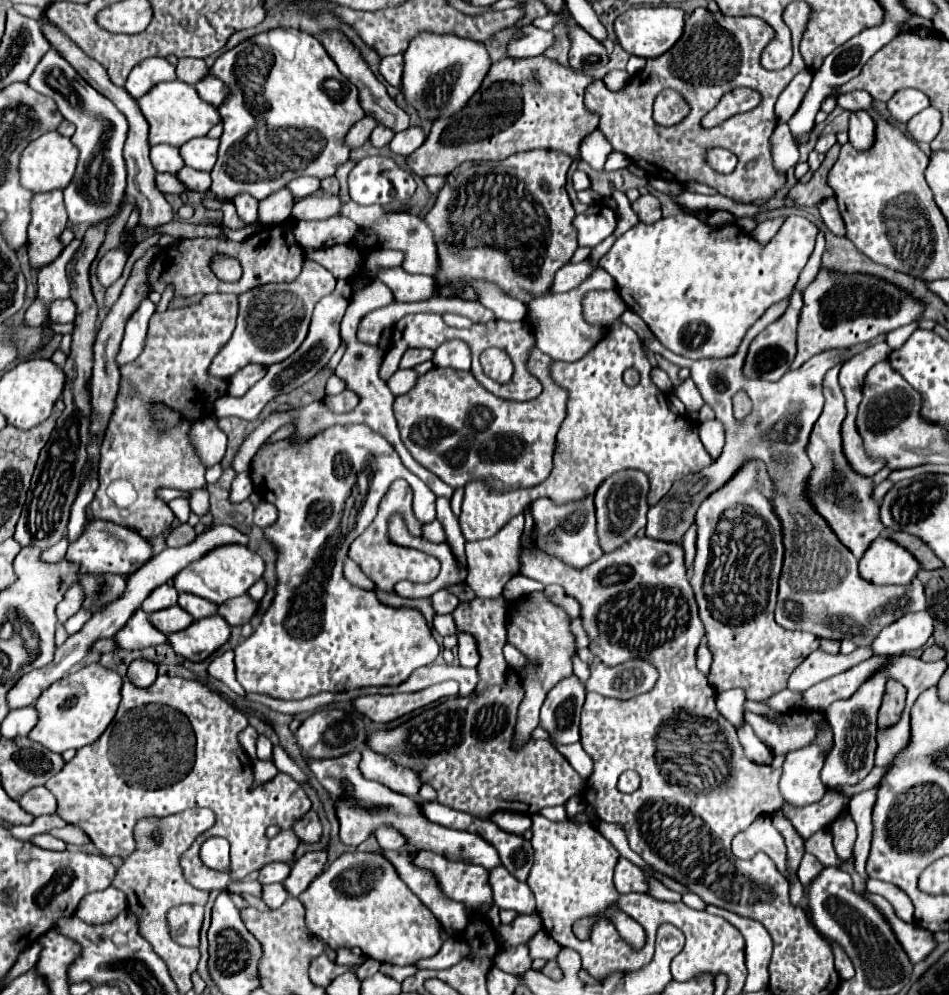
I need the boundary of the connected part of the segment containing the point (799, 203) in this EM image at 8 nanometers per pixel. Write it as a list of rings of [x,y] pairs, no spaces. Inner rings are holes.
[[[836,143],[828,153],[826,153],[826,159],[824,163],[820,165],[820,169],[814,173],[814,177],[810,179],[810,183],[806,185],[794,185],[790,191],[788,191],[788,199],[794,201],[796,207],[812,207],[812,205],[818,205],[822,203],[824,199],[830,199],[834,197],[834,189],[830,189],[828,181],[826,181],[826,175],[828,171],[832,169],[834,161],[838,159],[838,153],[840,153],[840,145]]]

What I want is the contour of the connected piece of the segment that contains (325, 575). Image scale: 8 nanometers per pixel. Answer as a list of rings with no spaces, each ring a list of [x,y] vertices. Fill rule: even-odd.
[[[336,425],[336,427],[330,427],[326,429],[324,433],[318,433],[314,439],[306,441],[306,443],[300,443],[300,445],[288,445],[284,441],[276,441],[272,445],[266,445],[266,447],[260,447],[260,451],[254,455],[252,459],[252,481],[254,481],[254,489],[260,491],[260,497],[270,501],[272,505],[276,505],[278,509],[278,519],[270,525],[270,527],[264,527],[262,533],[264,533],[264,539],[276,549],[276,595],[272,599],[272,605],[268,607],[268,611],[262,615],[262,621],[258,625],[258,629],[254,631],[254,635],[250,635],[246,641],[242,641],[234,653],[236,653],[236,679],[238,683],[248,691],[248,693],[262,693],[262,695],[270,695],[270,697],[276,697],[276,699],[304,699],[304,697],[310,697],[310,695],[316,695],[320,691],[346,691],[346,689],[356,689],[356,687],[370,687],[370,685],[400,685],[414,669],[422,667],[422,665],[430,665],[440,647],[438,643],[434,641],[432,633],[430,633],[430,627],[426,623],[426,617],[414,609],[414,607],[392,607],[392,605],[386,605],[378,599],[376,591],[366,591],[366,589],[360,589],[356,585],[352,585],[346,577],[344,577],[344,561],[348,557],[348,547],[350,543],[370,525],[370,521],[376,517],[376,509],[378,509],[378,503],[380,499],[384,497],[384,493],[388,491],[390,483],[396,481],[396,479],[404,479],[408,481],[412,493],[414,493],[414,509],[416,509],[416,517],[420,521],[434,521],[434,493],[414,475],[410,473],[398,453],[390,447],[390,443],[386,443],[384,437],[380,437],[378,433],[374,433],[370,427],[366,425]]]

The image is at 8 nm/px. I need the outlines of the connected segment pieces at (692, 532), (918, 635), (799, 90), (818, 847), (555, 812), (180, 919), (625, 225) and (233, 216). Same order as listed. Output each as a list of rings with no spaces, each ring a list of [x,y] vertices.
[[[692,525],[686,533],[686,541],[684,541],[684,557],[686,557],[686,569],[692,569],[692,561],[694,561],[694,543],[696,543],[696,527]]]
[[[926,611],[908,613],[884,627],[870,643],[874,655],[902,655],[920,649],[932,635],[932,617]]]
[[[808,69],[800,71],[800,73],[790,81],[790,85],[780,93],[780,97],[778,97],[778,101],[776,101],[776,107],[774,107],[778,121],[788,123],[790,117],[798,111],[804,95],[806,95],[808,89],[810,89],[812,75],[814,75],[814,73],[810,73]]]
[[[828,831],[814,833],[808,841],[804,841],[804,847],[806,847],[806,853],[812,853],[822,865],[832,865],[832,867],[842,865],[842,859],[836,855],[832,847],[832,837]]]
[[[554,805],[554,807],[544,807],[538,811],[542,817],[550,819],[550,821],[564,821],[568,815],[566,815],[566,807],[564,805]]]
[[[178,905],[168,911],[168,927],[170,937],[178,945],[198,947],[198,935],[202,927],[204,907],[200,905]]]
[[[610,184],[612,196],[617,203],[617,226],[613,235],[618,238],[622,236],[628,229],[640,223],[640,219],[632,209],[632,204],[625,193],[617,191],[613,184]]]
[[[210,199],[204,201],[204,203],[206,203],[208,209],[219,209],[224,212],[223,223],[227,228],[236,230],[242,227],[248,227],[248,225],[239,219],[233,203],[229,202],[223,205],[222,203],[218,203],[218,201],[210,201]]]

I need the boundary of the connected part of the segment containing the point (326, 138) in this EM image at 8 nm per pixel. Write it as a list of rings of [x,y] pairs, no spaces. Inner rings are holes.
[[[292,27],[258,33],[238,43],[234,49],[222,53],[210,67],[210,75],[226,81],[230,89],[230,95],[218,107],[218,113],[224,123],[224,133],[220,137],[218,161],[212,169],[212,185],[210,185],[212,195],[222,199],[232,199],[240,193],[250,193],[256,199],[266,199],[268,195],[276,193],[288,181],[300,175],[312,175],[316,179],[332,177],[338,165],[348,161],[350,151],[342,145],[342,137],[346,135],[346,129],[350,129],[350,125],[354,125],[364,117],[364,111],[358,105],[358,89],[350,81],[346,81],[346,77],[342,77],[330,55],[322,49],[322,43],[310,33]],[[304,107],[316,109],[316,111],[308,111],[308,127],[310,127],[308,149],[304,143]],[[328,107],[336,109],[336,113],[326,115],[324,109]]]

